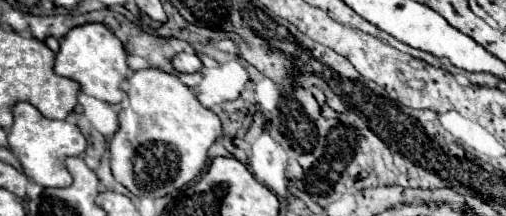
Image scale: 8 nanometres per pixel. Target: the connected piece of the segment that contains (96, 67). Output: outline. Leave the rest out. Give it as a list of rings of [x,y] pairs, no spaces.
[[[101,22],[81,24],[71,28],[69,34],[61,38],[61,50],[55,58],[55,72],[59,76],[77,80],[81,84],[83,94],[89,94],[109,104],[119,104],[125,98],[123,82],[129,72],[127,52],[121,40],[117,40],[117,36],[113,36],[113,32],[105,24]]]

